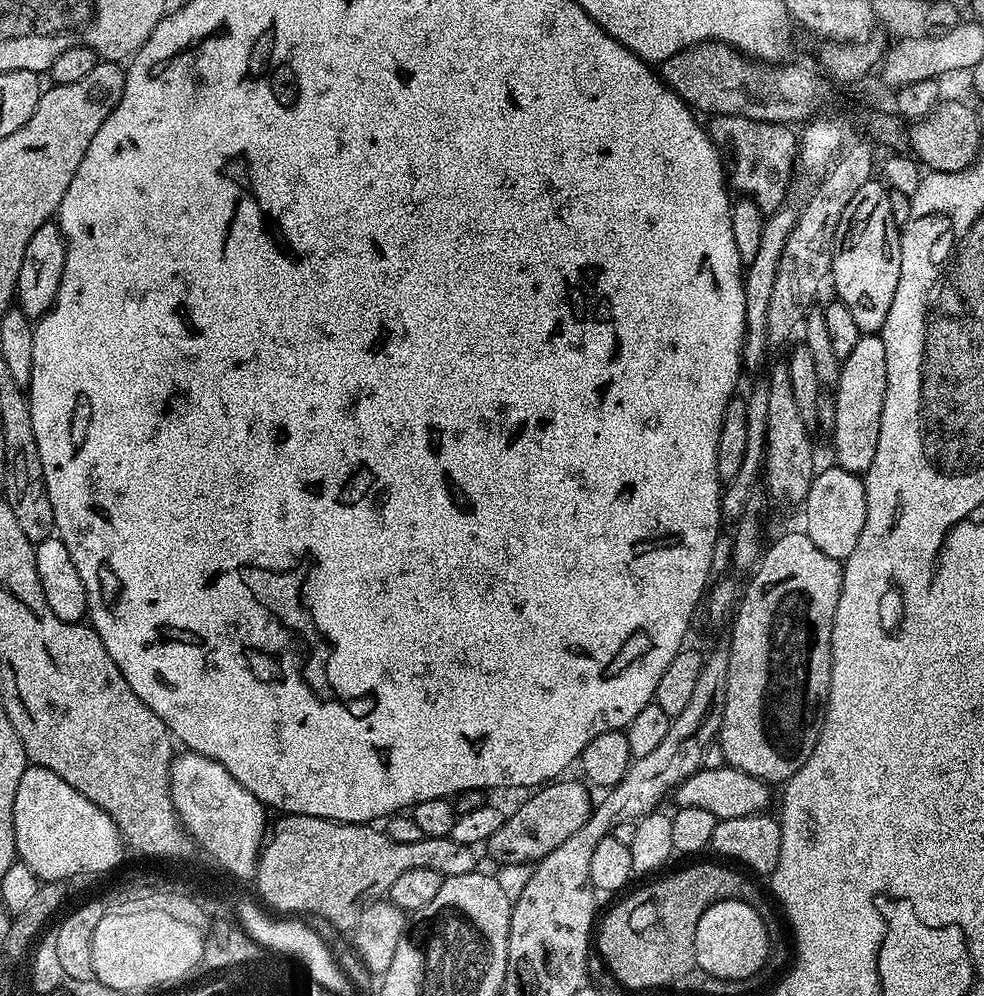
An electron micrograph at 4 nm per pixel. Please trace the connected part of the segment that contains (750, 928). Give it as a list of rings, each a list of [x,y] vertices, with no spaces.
[[[723,900],[706,910],[698,918],[698,930],[694,930],[694,949],[704,971],[727,980],[750,979],[757,975],[767,962],[767,926],[757,910],[736,900]]]

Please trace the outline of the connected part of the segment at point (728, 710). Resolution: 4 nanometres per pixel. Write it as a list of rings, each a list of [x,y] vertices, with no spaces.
[[[797,530],[797,532],[788,532],[785,536],[778,537],[773,544],[771,541],[765,547],[764,555],[760,557],[760,562],[756,565],[751,576],[752,581],[749,582],[745,592],[743,589],[736,605],[736,611],[730,621],[732,640],[727,641],[730,650],[730,678],[726,678],[726,706],[722,714],[718,743],[722,754],[725,755],[727,767],[737,768],[769,785],[776,786],[776,783],[779,785],[781,782],[787,782],[794,774],[798,774],[798,770],[802,770],[806,758],[810,758],[820,737],[820,728],[824,724],[824,710],[828,707],[828,691],[832,677],[832,623],[834,614],[838,610],[838,598],[844,581],[844,570],[841,561],[822,554],[822,550],[818,550],[818,546],[814,546],[814,542],[810,542],[807,532]]]

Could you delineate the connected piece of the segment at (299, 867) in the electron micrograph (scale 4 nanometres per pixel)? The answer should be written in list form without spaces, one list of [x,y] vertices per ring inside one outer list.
[[[284,814],[279,817],[280,821],[273,823],[270,828],[270,835],[265,839],[260,849],[260,860],[256,863],[256,875],[254,877],[254,885],[256,884],[255,895],[273,913],[276,914],[302,914],[298,912],[309,912],[312,916],[321,916],[324,920],[329,920],[336,928],[346,928],[352,930],[356,925],[357,913],[360,912],[365,905],[371,904],[373,900],[379,900],[387,897],[390,886],[394,886],[394,881],[398,879],[406,870],[438,870],[438,874],[445,878],[449,876],[457,876],[458,874],[470,874],[477,871],[478,864],[476,864],[477,849],[470,844],[463,844],[462,842],[454,842],[451,836],[443,836],[442,838],[424,837],[418,842],[394,842],[388,836],[387,831],[378,829],[379,827],[369,824],[344,824],[340,820],[327,820],[326,818],[318,818],[317,816],[294,816],[291,814]]]

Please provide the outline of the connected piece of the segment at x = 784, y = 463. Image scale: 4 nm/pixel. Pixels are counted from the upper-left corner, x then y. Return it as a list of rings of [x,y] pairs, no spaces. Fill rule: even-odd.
[[[780,362],[766,375],[769,386],[769,415],[767,448],[765,450],[762,480],[768,483],[768,492],[784,504],[803,505],[806,494],[812,485],[812,440],[808,437],[810,426],[805,423],[798,410],[798,401],[794,398],[794,389],[790,383],[790,370],[787,363]]]

